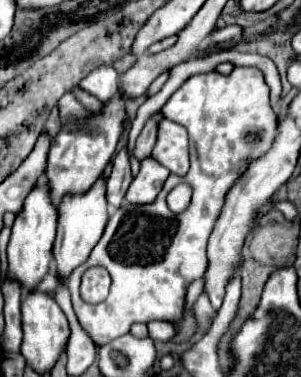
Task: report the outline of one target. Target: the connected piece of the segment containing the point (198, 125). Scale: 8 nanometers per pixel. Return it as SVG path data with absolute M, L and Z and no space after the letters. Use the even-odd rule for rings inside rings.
M237 66L229 76L207 72L187 78L167 100L163 114L189 132L189 156L193 164L187 176L179 178L171 174L155 202L147 206L123 202L109 218L87 262L69 274L73 310L95 346L127 334L135 322L175 322L181 318L187 286L207 270L207 240L223 206L225 192L251 160L269 150L277 130L277 114L269 106L269 86L263 80L263 72L255 66ZM183 182L193 188L193 196L187 210L175 214L167 208L165 196ZM89 266L105 266L113 278L107 300L99 304L85 304L79 296L81 274Z

